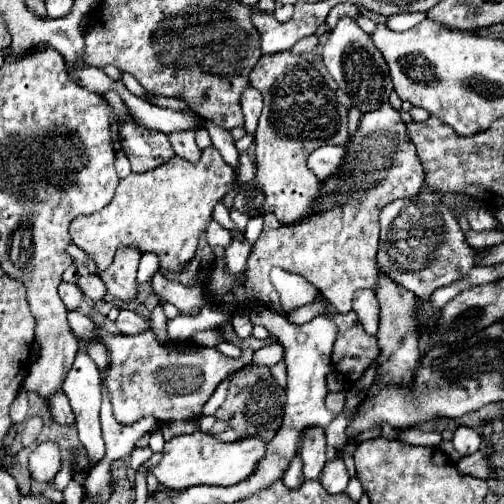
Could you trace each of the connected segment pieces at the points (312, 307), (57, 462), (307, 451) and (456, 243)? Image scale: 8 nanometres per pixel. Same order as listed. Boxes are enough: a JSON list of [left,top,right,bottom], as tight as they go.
[[286,303,324,325],[29,442,61,482],[299,428,325,480],[377,192,475,300]]

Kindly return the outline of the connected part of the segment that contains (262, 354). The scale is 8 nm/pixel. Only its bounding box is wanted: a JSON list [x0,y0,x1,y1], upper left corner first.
[251,342,285,366]

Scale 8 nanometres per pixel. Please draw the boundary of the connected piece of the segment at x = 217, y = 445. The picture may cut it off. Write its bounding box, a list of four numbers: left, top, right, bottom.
[149,430,267,490]

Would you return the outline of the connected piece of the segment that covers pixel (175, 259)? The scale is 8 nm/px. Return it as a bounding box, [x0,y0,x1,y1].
[71,146,233,272]

